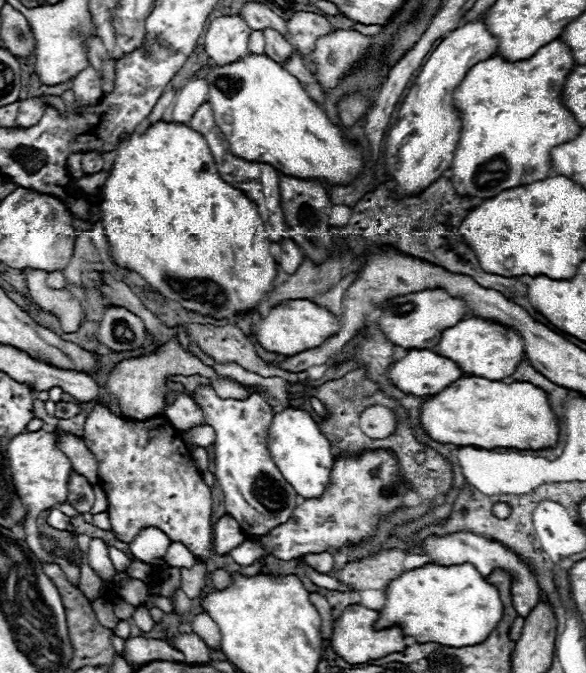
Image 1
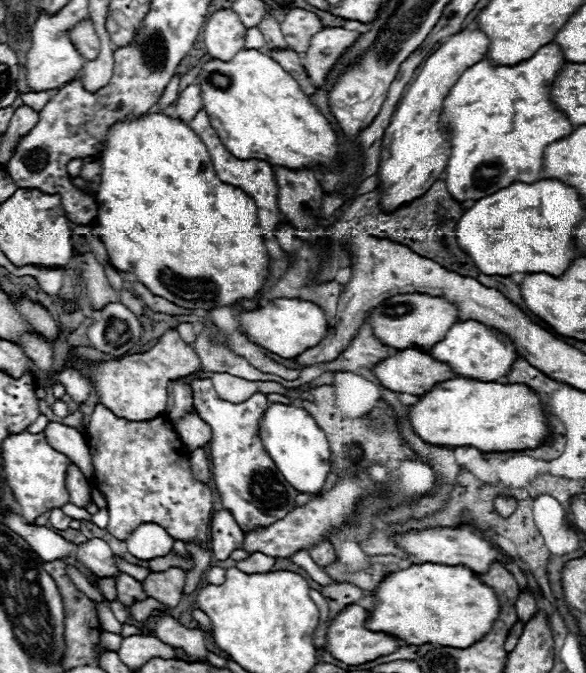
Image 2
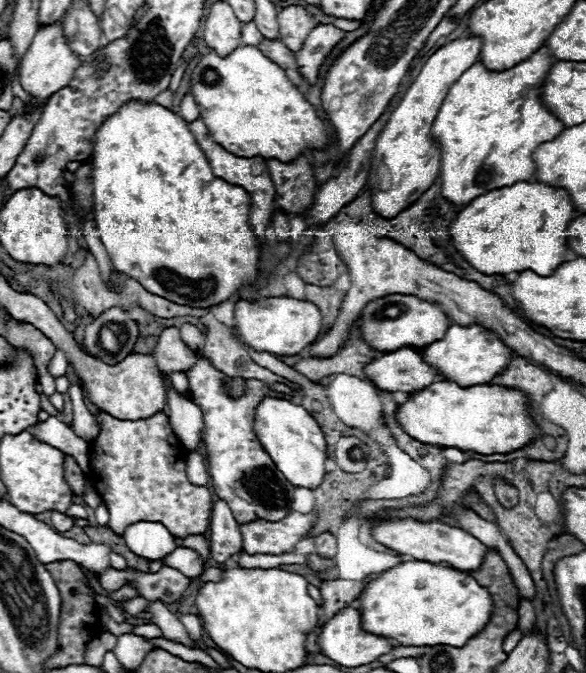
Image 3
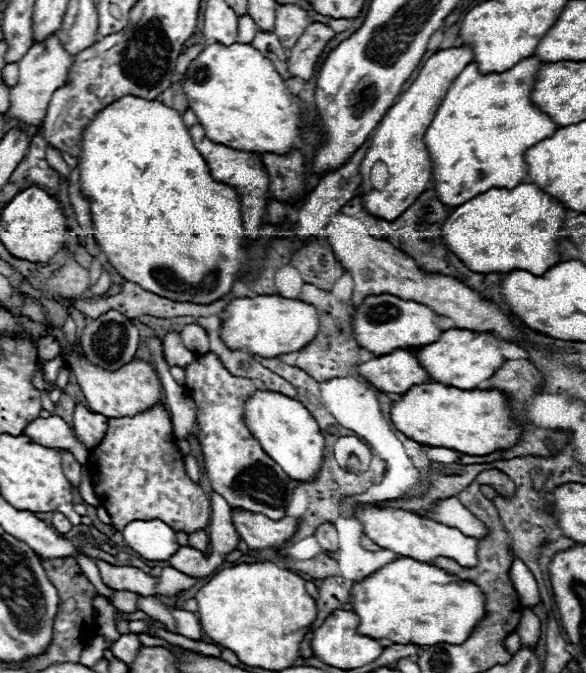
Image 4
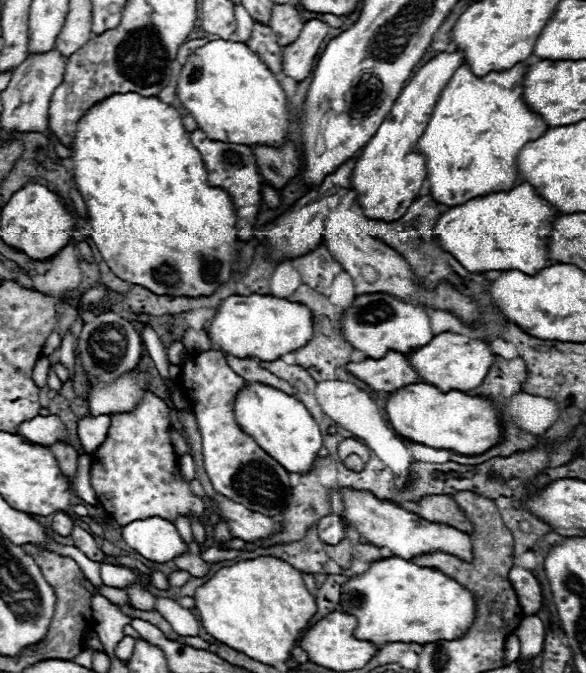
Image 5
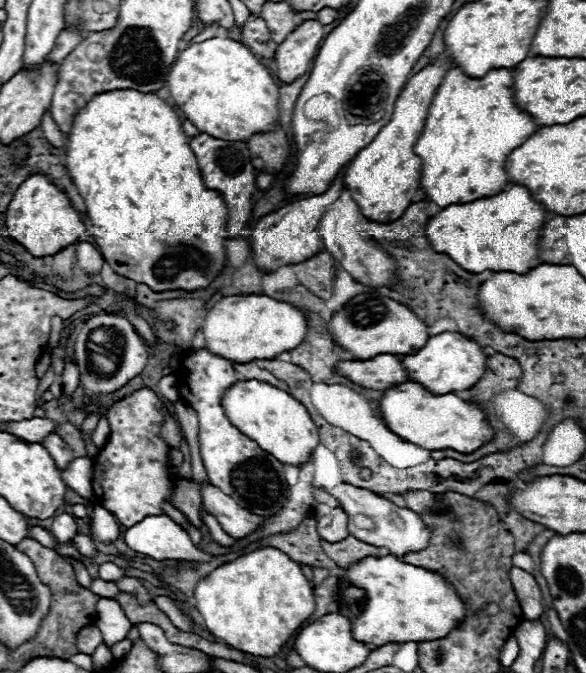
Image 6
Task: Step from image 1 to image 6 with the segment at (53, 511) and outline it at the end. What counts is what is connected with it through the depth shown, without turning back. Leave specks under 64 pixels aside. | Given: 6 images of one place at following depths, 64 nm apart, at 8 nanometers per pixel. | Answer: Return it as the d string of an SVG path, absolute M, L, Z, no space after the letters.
M60 514L60 516L56 516L54 518L54 522L52 522L52 536L56 536L56 540L60 542L60 544L64 544L64 542L70 542L72 538L74 538L74 534L76 534L76 522L74 522L74 516L70 516L70 514Z

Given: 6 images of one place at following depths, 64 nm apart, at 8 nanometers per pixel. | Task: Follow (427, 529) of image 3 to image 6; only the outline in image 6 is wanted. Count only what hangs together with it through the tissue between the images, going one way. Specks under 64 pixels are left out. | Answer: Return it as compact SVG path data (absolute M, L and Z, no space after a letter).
M338 484L328 492L342 504L344 512L348 514L348 530L354 538L372 546L386 546L394 556L400 558L410 552L424 550L430 544L430 528L416 512L408 508L398 508L386 498L350 484Z

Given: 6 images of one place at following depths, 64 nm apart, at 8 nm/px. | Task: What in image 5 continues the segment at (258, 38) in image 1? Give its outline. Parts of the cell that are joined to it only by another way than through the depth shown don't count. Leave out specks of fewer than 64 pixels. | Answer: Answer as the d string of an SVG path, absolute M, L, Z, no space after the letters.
M236 6L234 8L234 16L236 16L236 38L240 42L246 42L252 34L252 28L254 28L254 20L250 18L250 14L246 12L244 6Z

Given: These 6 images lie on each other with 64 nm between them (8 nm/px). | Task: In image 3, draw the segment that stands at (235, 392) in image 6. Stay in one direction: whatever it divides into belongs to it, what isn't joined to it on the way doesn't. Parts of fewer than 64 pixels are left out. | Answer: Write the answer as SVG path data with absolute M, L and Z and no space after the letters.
M266 396L260 402L260 406L256 408L254 432L256 432L256 438L262 444L262 448L270 454L270 458L274 460L278 470L284 474L284 478L292 486L316 490L322 484L322 480L326 476L324 462L328 458L326 438L324 438L324 432L318 426L318 422L302 406L296 406L288 400L278 400L278 398Z

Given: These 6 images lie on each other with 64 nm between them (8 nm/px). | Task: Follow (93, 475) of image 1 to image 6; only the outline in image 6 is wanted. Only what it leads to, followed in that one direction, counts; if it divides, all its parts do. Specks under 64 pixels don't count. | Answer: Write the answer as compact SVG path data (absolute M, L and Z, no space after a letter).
M30 418L26 422L10 422L4 432L10 432L26 442L44 442L50 432L56 430L56 424L50 418Z

